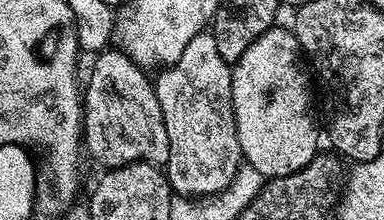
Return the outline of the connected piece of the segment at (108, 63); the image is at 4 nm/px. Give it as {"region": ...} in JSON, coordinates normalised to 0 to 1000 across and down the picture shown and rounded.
{"region":[[[284,218],[263,227],[258,245],[247,250],[240,300],[240,341],[232,345],[229,373],[224,355],[224,386],[214,409],[214,464],[219,477],[219,600],[214,614],[214,655],[224,677],[224,700],[242,718],[250,736],[263,736],[271,764],[305,764],[310,755],[336,755],[352,736],[385,736],[393,755],[414,755],[419,764],[435,759],[438,714],[443,709],[443,618],[432,618],[432,564],[422,545],[422,491],[411,473],[411,436],[406,432],[406,400],[393,350],[383,355],[378,323],[349,273],[339,273],[333,255],[318,241],[310,218]]]}

